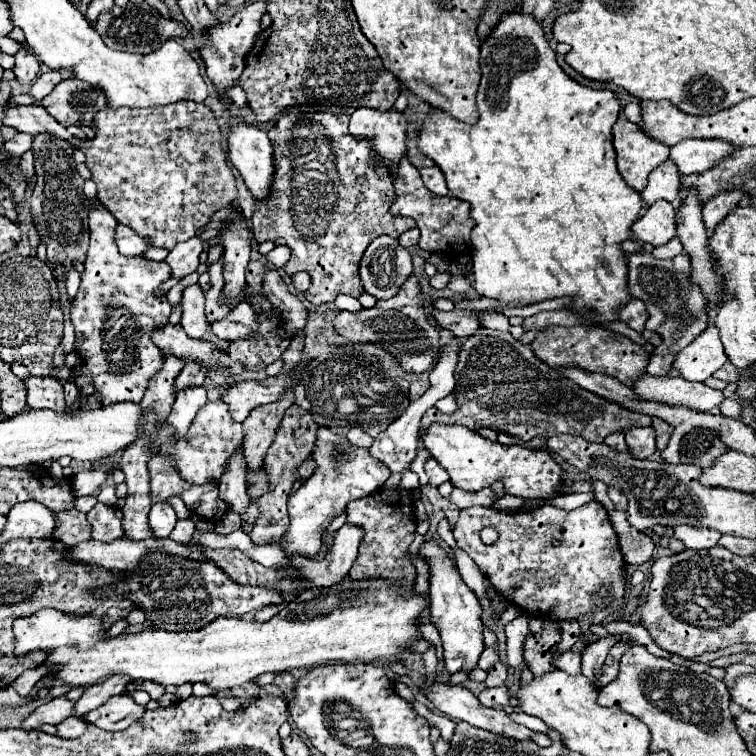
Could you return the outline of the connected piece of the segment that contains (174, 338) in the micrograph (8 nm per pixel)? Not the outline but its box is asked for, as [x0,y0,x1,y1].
[152,325,244,387]

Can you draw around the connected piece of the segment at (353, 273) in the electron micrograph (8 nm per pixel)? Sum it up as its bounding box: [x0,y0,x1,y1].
[250,113,416,305]

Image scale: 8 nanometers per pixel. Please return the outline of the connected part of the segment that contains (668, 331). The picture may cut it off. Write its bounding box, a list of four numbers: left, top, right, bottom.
[628,249,708,375]

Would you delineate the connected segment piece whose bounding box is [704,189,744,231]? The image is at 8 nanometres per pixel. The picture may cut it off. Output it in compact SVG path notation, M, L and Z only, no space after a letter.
M736 189L736 191L722 191L712 199L708 199L708 203L704 203L704 225L708 227L708 231L712 231L712 227L716 227L736 207L736 203L742 197L744 191Z

